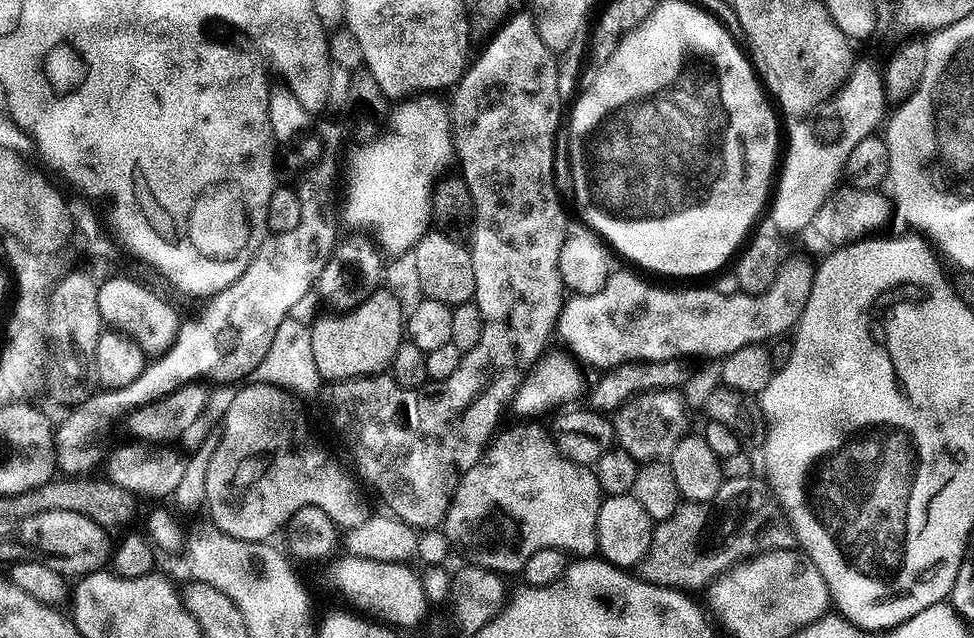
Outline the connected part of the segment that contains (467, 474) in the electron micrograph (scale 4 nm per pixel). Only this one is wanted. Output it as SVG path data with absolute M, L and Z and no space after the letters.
M536 422L516 423L520 424L506 429L504 433L501 431L484 449L479 462L462 473L444 515L443 539L455 551L457 548L462 555L472 556L471 563L475 567L501 574L520 574L526 560L536 550L546 547L556 547L576 558L591 557L597 551L596 523L602 499L595 471L567 460L552 441L547 427L539 428Z

